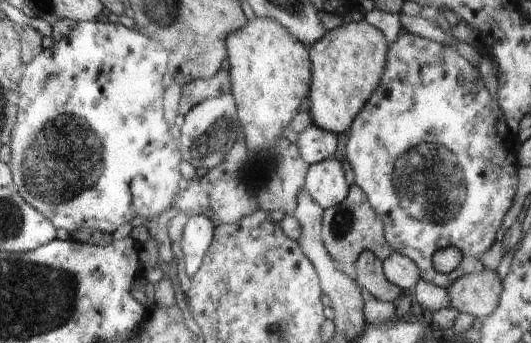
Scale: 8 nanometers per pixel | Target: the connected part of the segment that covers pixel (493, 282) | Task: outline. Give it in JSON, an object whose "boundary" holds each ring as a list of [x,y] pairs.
{"boundary":[[[484,269],[479,273],[462,275],[446,290],[451,307],[483,319],[498,309],[503,288],[497,272]]]}

